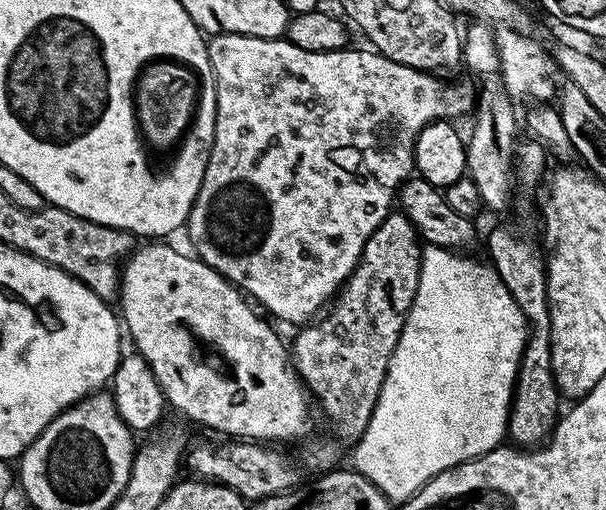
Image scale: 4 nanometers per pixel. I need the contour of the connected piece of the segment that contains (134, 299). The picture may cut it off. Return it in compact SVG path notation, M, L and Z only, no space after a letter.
M169 242L146 244L149 244L146 248L139 249L137 253L134 251L124 261L119 276L120 315L128 339L129 336L133 339L132 347L143 357L157 379L168 407L182 412L187 419L205 428L222 432L225 438L273 442L269 440L308 437L311 396L291 363L286 341L284 344L273 333L272 326L268 324L270 321L260 320L249 309L250 301L214 268L198 260L196 255L184 256L176 252Z

